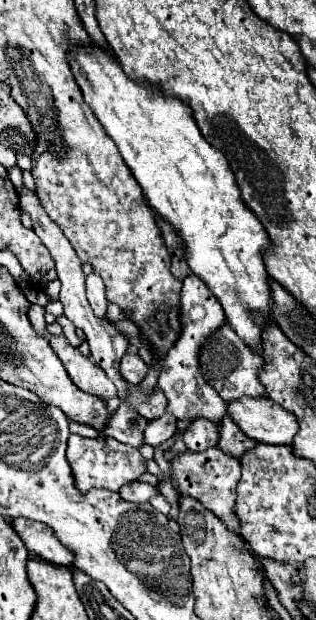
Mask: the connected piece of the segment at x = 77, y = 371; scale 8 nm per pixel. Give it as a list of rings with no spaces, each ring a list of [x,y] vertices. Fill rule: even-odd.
[[[52,336],[50,346],[56,352],[56,356],[60,358],[60,362],[64,364],[72,382],[80,390],[94,394],[102,400],[110,400],[110,398],[118,396],[114,382],[104,374],[104,370],[100,370],[100,366],[96,366],[90,358],[82,356],[78,352],[78,348],[70,346],[64,336]]]

